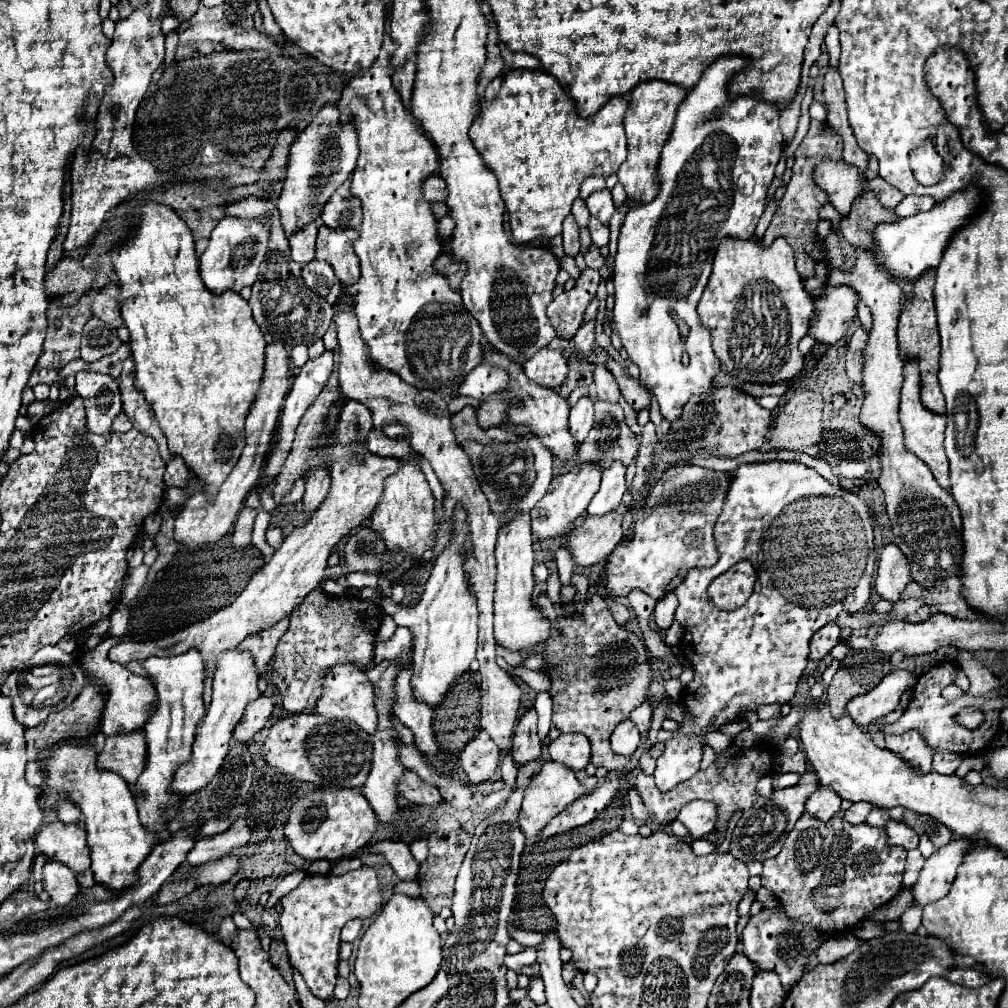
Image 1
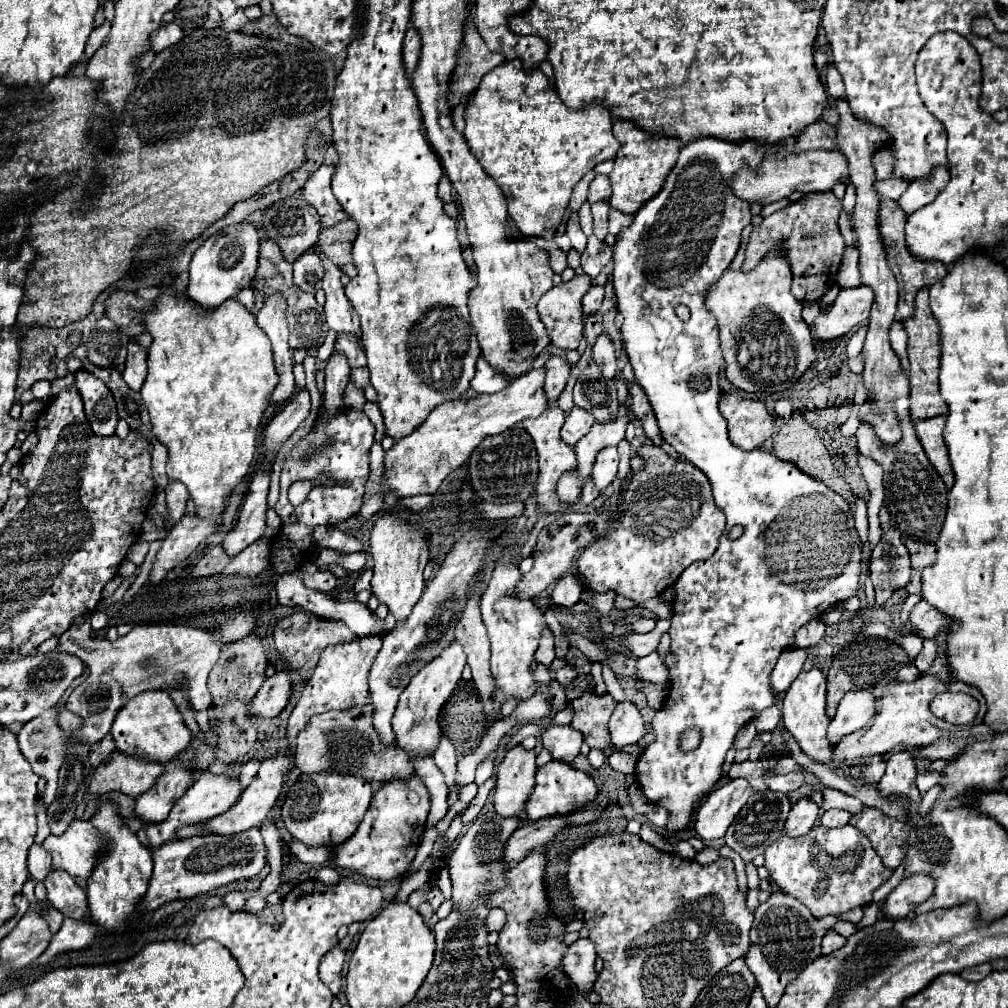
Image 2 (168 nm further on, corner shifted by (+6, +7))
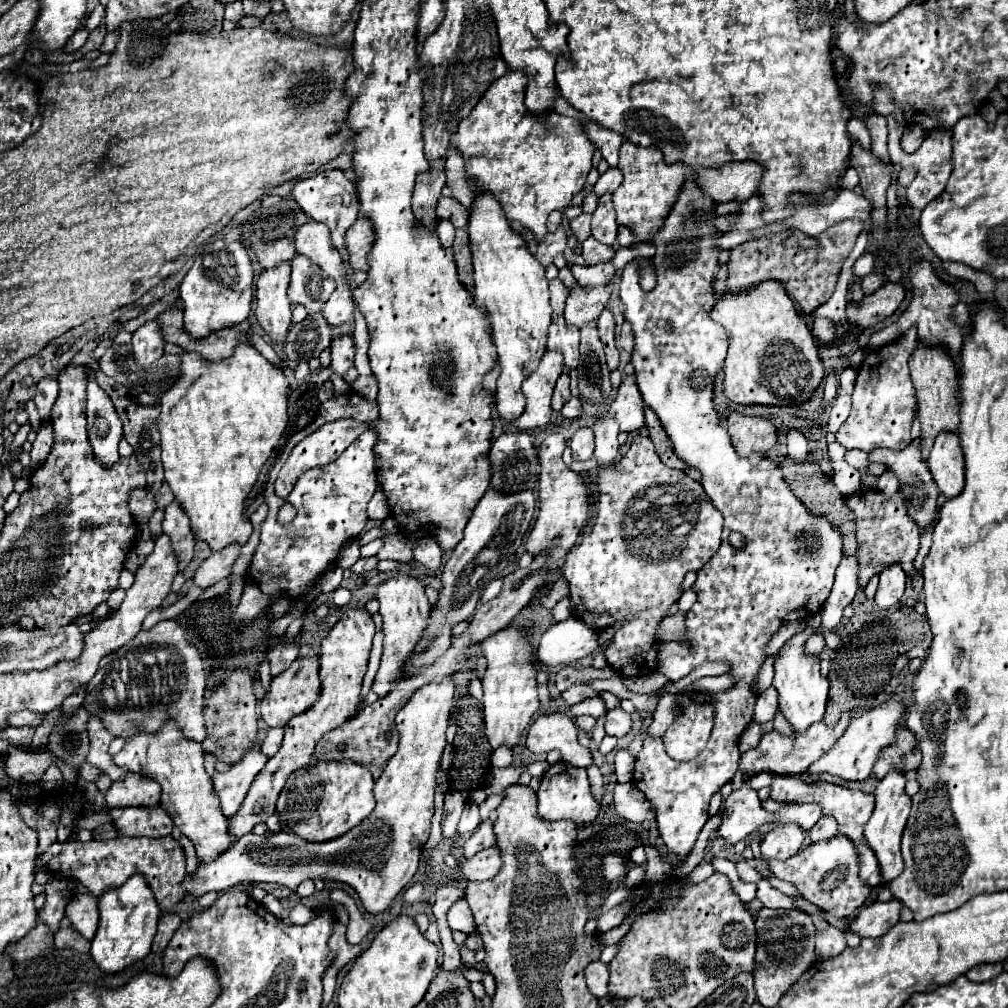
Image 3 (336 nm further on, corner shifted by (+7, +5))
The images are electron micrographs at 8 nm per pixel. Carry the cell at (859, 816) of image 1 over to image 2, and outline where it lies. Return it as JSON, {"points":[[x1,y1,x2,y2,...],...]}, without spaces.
{"points":[[831,808,831,810,823,812,823,816,821,816,821,826,827,826,827,828,845,826,845,824,849,824,849,818,851,818,851,814,849,814,847,810]]}

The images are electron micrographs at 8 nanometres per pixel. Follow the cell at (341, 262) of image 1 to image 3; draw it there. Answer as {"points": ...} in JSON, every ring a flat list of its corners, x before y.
{"points":[[358,218,356,224,346,232,346,248,350,254,350,264,356,270,368,272,368,252,374,246,374,228,368,218]]}

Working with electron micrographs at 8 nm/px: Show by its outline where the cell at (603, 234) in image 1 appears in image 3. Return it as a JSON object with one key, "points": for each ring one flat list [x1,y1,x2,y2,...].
{"points":[[604,194,600,196,598,208,592,216,592,236,604,244,614,244,616,232,618,232,618,224,612,206,612,194]]}

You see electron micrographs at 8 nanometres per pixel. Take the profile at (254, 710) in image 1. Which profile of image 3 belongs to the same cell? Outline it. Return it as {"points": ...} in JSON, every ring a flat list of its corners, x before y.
{"points":[[310,652,306,656,298,656,292,666,282,672,280,676,272,678,272,686,270,686,270,692,268,696,260,702,260,712,262,712,262,720,268,724,268,726,286,726,290,718,306,712,316,700,318,700,318,694,320,694,320,676,318,676,318,670,320,670,320,662,318,662,318,652]]}

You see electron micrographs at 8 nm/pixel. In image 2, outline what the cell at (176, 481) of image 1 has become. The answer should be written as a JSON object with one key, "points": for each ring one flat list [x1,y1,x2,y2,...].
{"points":[[169,480,165,486,165,494,167,494,167,506,169,506,169,520,177,522,185,512,185,502,189,500,189,492,181,482]]}

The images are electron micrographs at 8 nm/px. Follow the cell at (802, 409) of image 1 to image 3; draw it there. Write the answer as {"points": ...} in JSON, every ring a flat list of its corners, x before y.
{"points":[[784,458,782,464,782,474,784,474,784,480,788,482,790,490,794,492,794,496,806,506,806,510,812,514,812,516,826,516,828,522,832,526,838,526,840,532,842,532,842,542,844,542,844,556,852,556,856,554,856,526,854,526,854,514,850,514,850,508,846,506,844,502,844,496,836,490,836,486,826,480,826,476,820,472,820,466,816,462,794,462,790,458]]}

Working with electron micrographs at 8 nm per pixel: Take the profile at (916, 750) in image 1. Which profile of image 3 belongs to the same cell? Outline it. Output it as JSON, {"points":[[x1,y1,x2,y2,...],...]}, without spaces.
{"points":[[894,770,880,780,880,784,878,784,878,788,874,792,876,810,874,810,874,814,868,820,866,830,864,830,864,838,866,838,868,846,874,850,876,858,878,858,882,884,892,882,904,870,904,862,902,862,902,856,900,856,900,838,902,838,902,830,906,826,906,820,908,820,908,814,910,814,910,808,912,808,912,800,904,792,904,784,906,784,904,774,902,772,894,772]]}

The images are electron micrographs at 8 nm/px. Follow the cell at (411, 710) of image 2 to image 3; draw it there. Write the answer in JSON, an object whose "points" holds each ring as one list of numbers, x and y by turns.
{"points":[[444,678,440,684,428,684,424,688,420,688,406,704,404,708,398,712,396,716,396,726,400,732,400,744,398,744,398,752,390,758,390,762,386,764,382,776,376,780,374,784,374,796,376,796,376,808,372,810,372,814,362,820,362,824,354,826,352,830,348,830,346,834,342,834,342,838,334,838,330,842,308,842,300,836,296,836,294,832,276,832,270,836,256,836,256,834,246,834,242,836,238,842,234,842,230,846,230,850,226,850,226,854,220,854,218,860,202,866,198,864,198,870,194,876,186,876,186,890,188,894,194,896,202,896,210,890,216,892,224,892,232,886,236,886,238,882,274,882,274,884,282,884,286,888,290,888,292,892,296,892,298,884,304,880,334,880,334,882,344,882,348,886,352,886,360,900,362,906,366,908,366,912,370,914,380,914,384,910,390,908,392,900,398,896,398,892,410,884,412,876,418,870,420,864,420,854,422,854,422,846,426,844,428,836,430,836,430,822,434,816,434,788,436,788,436,770,438,770,438,762,440,756,444,752,446,746,446,726,450,720,450,712,456,708,466,708,469,705,475,705,478,702,472,696,456,698,456,684,450,678]]}

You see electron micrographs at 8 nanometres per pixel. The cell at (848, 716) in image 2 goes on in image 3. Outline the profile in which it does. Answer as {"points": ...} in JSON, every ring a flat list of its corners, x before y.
{"points":[[846,712,840,722,834,728,824,726,824,722,814,722,804,734,794,732,792,736,784,736,776,730,762,734,760,742,756,748,746,750,740,756,740,770,744,774,744,778,758,774,758,772,770,772,770,774,778,774,778,776,794,776,794,774,804,774,808,770,808,766,818,760,822,754,826,754,826,750,830,750,830,746,834,746,834,742,844,734,844,730,848,728,850,722,850,712]]}

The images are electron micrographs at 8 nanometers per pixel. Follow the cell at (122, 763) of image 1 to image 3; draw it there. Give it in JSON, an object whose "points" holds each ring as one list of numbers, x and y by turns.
{"points":[[126,774,124,780,118,780,112,784,112,788,106,792,108,806,158,806,160,802,160,786,158,782,152,782,140,774]]}

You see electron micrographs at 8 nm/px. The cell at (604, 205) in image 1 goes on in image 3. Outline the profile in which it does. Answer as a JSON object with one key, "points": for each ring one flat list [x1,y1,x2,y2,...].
{"points":[[608,168,608,170,598,178,598,182,596,182,596,186,594,186,594,192,596,192,598,196,602,196,602,194,606,194,606,192,614,192,620,184,622,184,622,172,620,172,620,168]]}

